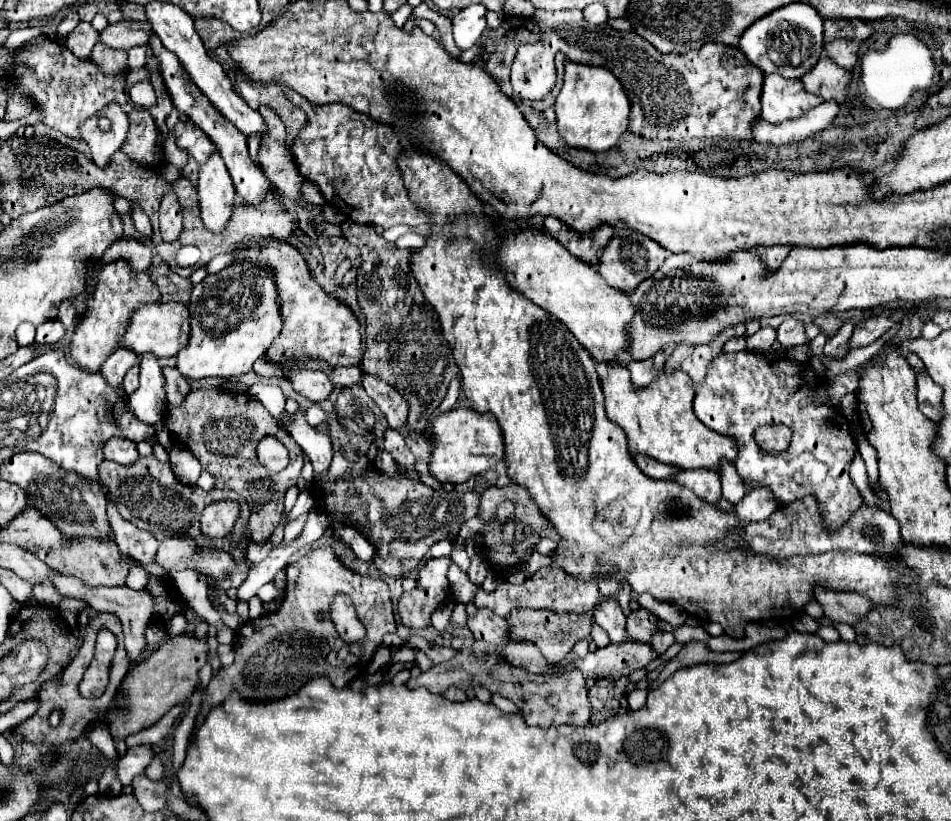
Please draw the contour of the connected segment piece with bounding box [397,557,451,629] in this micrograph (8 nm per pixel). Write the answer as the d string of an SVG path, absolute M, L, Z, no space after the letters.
M449 557L429 559L421 565L417 575L417 587L403 593L399 599L399 617L409 629L425 629L431 625L431 613L449 597L447 581Z

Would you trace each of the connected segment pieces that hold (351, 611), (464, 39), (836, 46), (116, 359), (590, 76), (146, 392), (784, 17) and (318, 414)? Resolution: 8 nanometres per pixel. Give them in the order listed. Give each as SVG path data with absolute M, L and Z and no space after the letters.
M339 597L331 603L331 619L335 623L337 633L347 641L347 643L355 643L359 639L363 639L363 625L359 625L359 619L355 617L355 607L351 605L349 597Z
M471 5L461 9L453 19L453 41L455 45L459 45L459 49L469 49L477 43L477 39L483 35L483 31L487 29L487 21L485 21L485 13L487 9L483 5Z
M835 39L835 41L827 43L825 49L827 49L829 57L833 57L833 61L839 63L843 69L849 69L849 71L853 69L853 65L857 61L857 51L859 51L859 47L853 45L853 41L849 41L849 39Z
M119 347L101 367L101 375L109 381L113 387L121 387L125 373L139 363L139 355L127 347Z
M567 61L565 81L555 101L555 113L557 113L557 129L571 147L589 151L607 151L627 131L629 101L619 81L611 77L607 69Z
M143 353L139 369L141 387L129 395L129 405L143 423L159 423L163 419L167 399L163 391L163 373L157 357L153 353Z
M785 5L783 9L761 17L761 21L755 21L751 29L745 29L739 49L753 65L763 69L763 73L779 73L787 79L799 79L817 65L823 51L823 19L811 5Z
M313 405L311 409L307 409L305 419L307 419L307 423L309 423L309 425L317 427L317 425L321 425L321 423L325 423L325 421L327 421L327 415L325 415L325 411L323 411L319 405Z

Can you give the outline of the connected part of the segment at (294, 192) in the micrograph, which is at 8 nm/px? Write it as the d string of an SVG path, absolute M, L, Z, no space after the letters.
M259 107L259 113L267 125L257 153L259 167L283 195L297 199L301 197L301 185L305 179L299 175L289 151L285 149L285 125L273 109Z

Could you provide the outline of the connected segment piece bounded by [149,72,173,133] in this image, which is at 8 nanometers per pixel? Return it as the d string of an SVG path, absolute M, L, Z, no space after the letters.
M150 72L150 81L157 96L157 103L155 103L153 107L149 107L149 113L151 113L151 117L155 119L159 133L169 133L165 121L167 121L167 115L171 113L171 109L173 109L173 101L171 101L171 97L167 95L165 85L163 85L163 80L161 80L162 77L159 72Z

